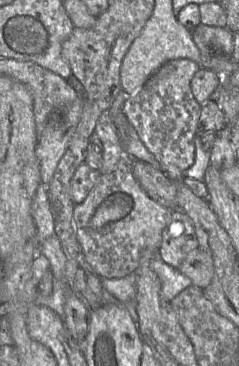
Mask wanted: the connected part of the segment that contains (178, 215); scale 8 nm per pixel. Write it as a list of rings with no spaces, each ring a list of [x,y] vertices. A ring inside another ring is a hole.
[[[172,210],[170,220],[162,232],[158,256],[179,270],[186,256],[199,248],[198,238],[191,219],[181,210]]]

